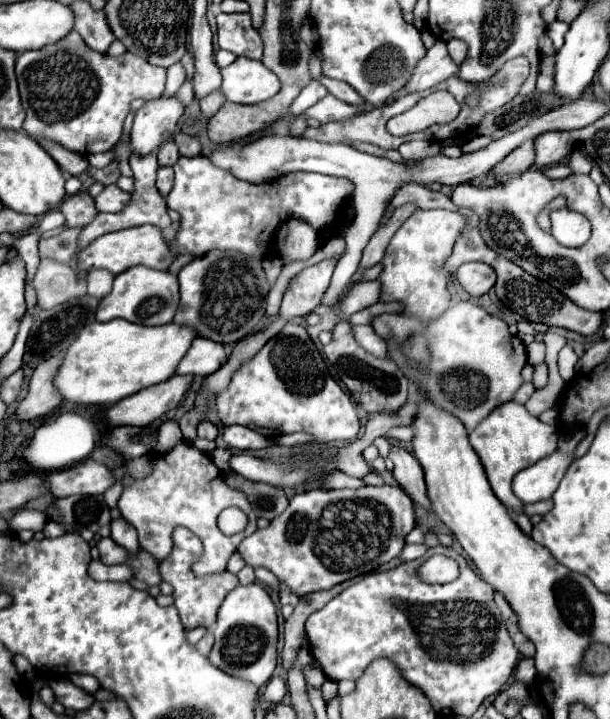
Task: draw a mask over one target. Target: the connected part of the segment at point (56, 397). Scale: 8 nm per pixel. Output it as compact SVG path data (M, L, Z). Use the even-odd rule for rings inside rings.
M61 355L51 357L43 363L39 363L33 371L33 377L29 381L29 391L23 401L17 405L17 419L31 421L35 417L43 417L51 413L57 405L61 405L61 395L53 387L53 373L57 371L61 361Z

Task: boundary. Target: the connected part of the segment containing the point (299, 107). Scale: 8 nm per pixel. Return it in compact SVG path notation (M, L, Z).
M311 81L301 93L299 93L299 97L291 103L291 109L289 109L289 113L291 115L301 115L305 109L309 109L311 105L315 105L319 99L323 99L325 95L327 95L329 91L319 83L319 81Z

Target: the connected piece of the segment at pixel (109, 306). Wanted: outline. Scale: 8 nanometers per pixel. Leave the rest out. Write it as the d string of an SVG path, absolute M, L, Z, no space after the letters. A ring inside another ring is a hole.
M137 265L115 277L111 293L105 295L97 307L97 321L125 319L137 325L151 325L151 327L167 325L173 321L177 305L179 305L177 277L167 271L157 271Z

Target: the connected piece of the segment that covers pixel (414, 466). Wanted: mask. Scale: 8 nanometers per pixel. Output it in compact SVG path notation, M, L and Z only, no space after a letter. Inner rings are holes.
M399 445L393 447L389 457L395 463L393 477L399 483L399 487L409 497L413 497L415 505L419 505L425 511L429 511L431 509L431 501L427 497L427 489L425 489L425 481L423 481L423 469L417 463L417 459L411 453L407 453L405 449L401 449Z

